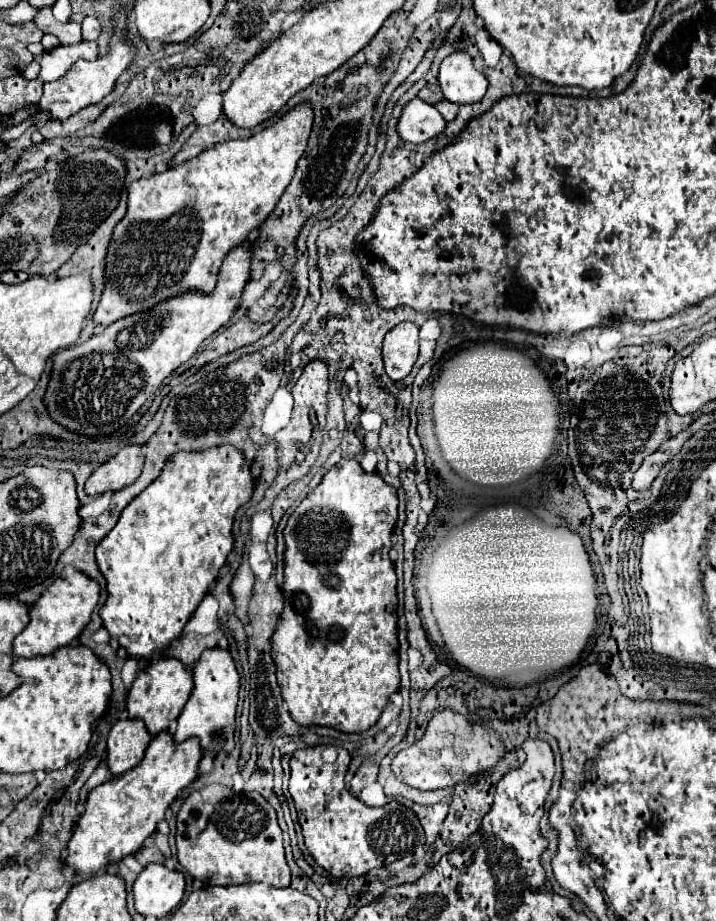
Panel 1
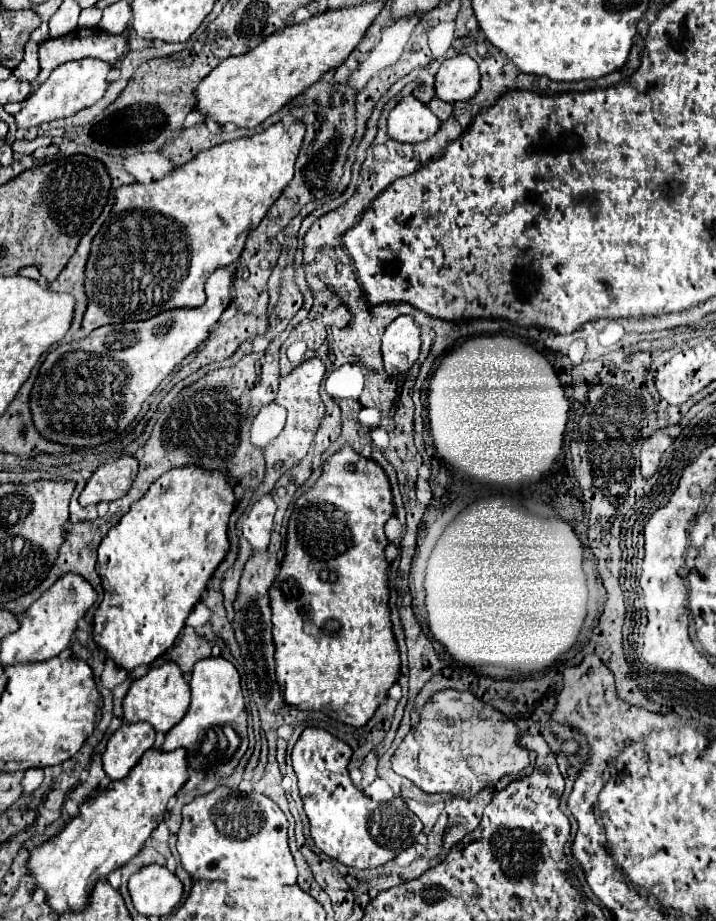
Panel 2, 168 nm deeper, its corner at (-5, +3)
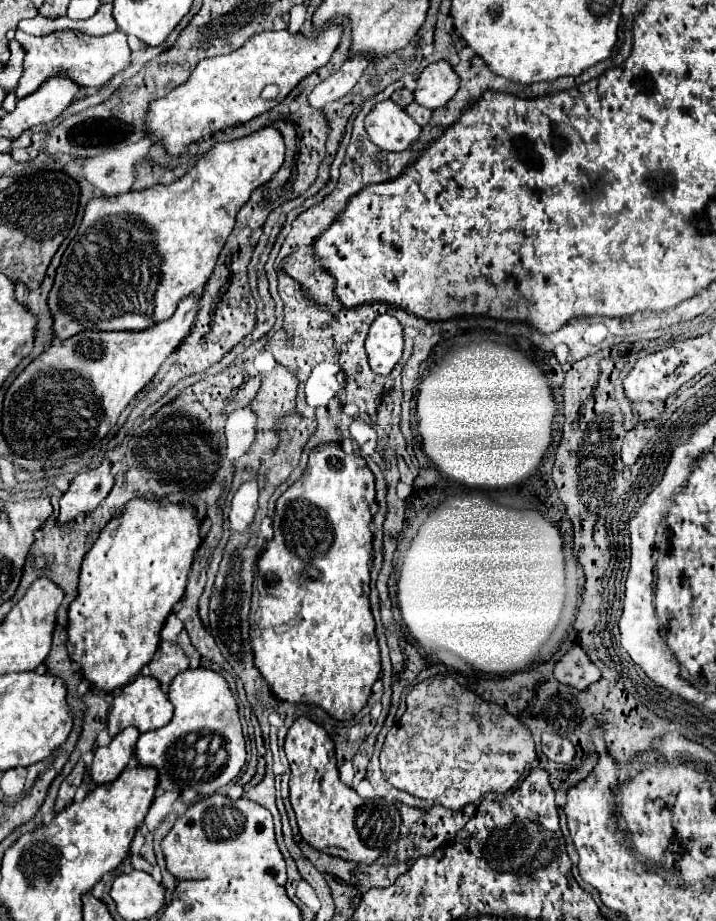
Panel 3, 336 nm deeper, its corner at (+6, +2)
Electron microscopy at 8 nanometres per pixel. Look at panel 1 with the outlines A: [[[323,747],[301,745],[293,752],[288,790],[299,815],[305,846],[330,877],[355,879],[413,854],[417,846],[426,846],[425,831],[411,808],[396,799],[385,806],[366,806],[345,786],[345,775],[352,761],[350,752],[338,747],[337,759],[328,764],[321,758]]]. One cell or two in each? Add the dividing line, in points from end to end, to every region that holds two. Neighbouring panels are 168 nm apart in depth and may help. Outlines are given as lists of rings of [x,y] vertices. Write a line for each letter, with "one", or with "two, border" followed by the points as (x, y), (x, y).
A: one

